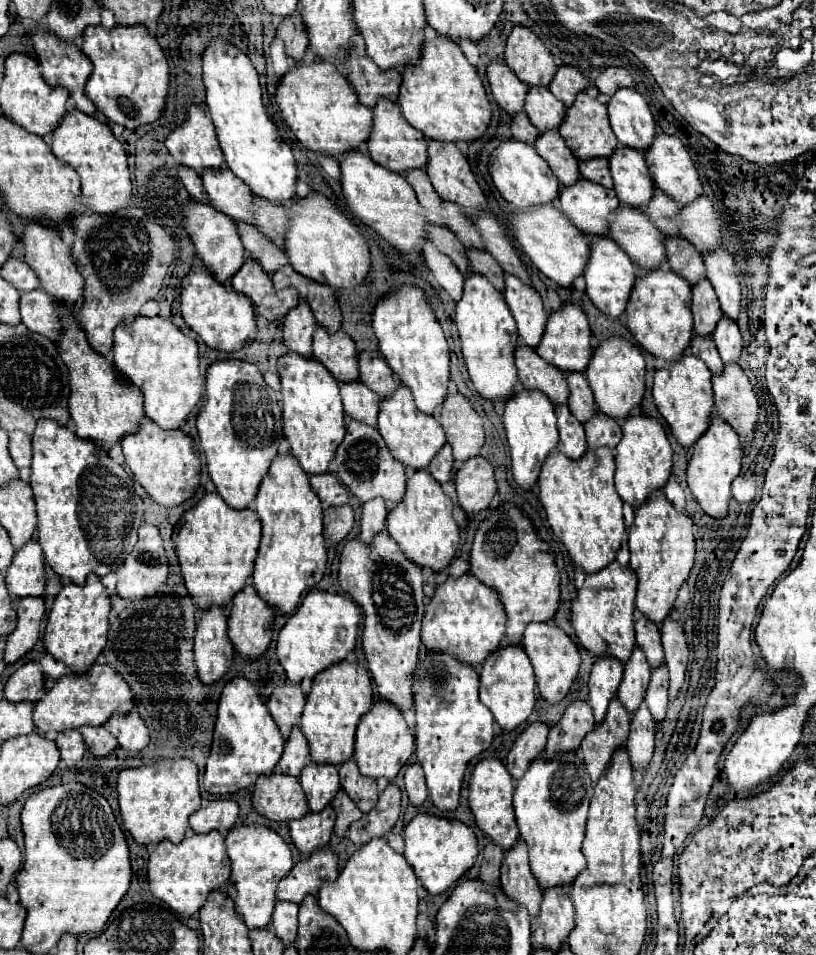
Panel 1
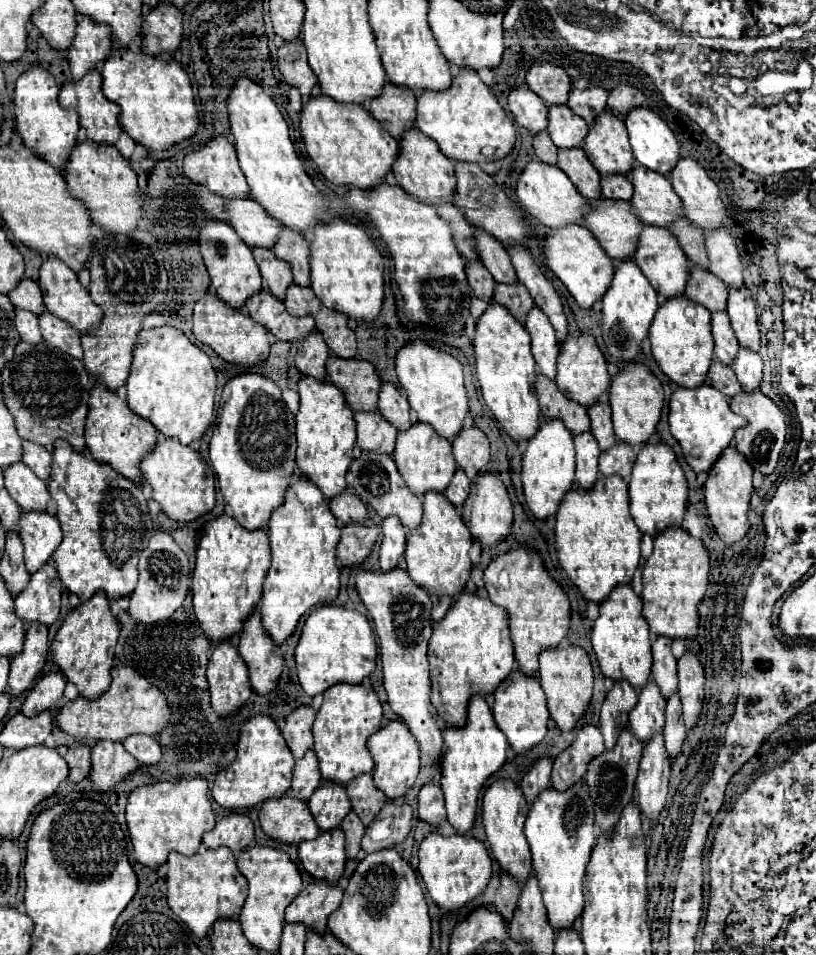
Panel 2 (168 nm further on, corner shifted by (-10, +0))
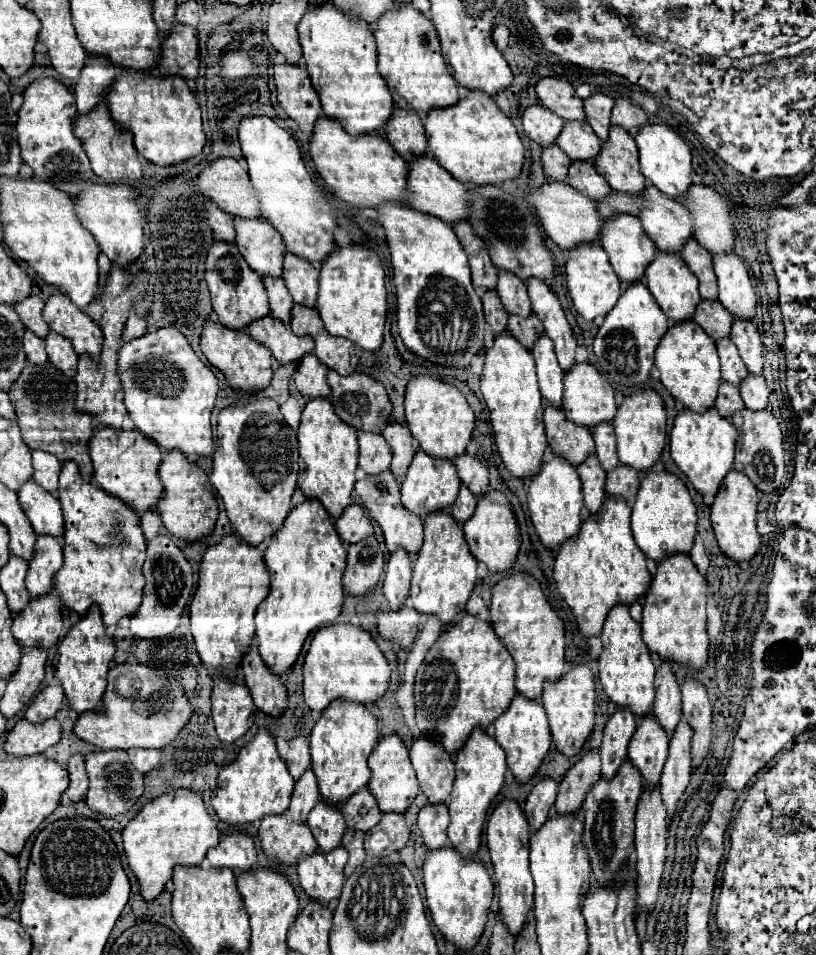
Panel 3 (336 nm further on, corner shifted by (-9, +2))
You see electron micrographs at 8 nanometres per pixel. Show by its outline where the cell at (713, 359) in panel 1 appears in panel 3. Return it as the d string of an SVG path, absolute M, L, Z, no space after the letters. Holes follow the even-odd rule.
M721 382L719 394L717 394L717 400L715 400L715 408L719 408L719 412L723 412L723 416L731 418L731 414L735 410L743 408L743 400L739 396L739 388L735 384Z

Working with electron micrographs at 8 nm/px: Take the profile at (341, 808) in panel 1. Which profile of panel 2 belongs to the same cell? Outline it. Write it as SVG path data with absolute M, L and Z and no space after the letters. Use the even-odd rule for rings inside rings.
M350 812L344 822L340 824L342 832L346 834L346 854L348 858L356 858L360 854L360 840L364 836L364 824L360 822L360 818Z

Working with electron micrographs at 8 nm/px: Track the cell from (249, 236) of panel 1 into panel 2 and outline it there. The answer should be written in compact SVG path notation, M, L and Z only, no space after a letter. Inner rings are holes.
M252 248L252 252L254 252L256 264L260 268L260 274L264 278L266 290L274 298L284 300L284 294L286 294L288 286L292 284L292 270L290 270L288 262L280 262L272 254L272 250L266 250L266 248Z

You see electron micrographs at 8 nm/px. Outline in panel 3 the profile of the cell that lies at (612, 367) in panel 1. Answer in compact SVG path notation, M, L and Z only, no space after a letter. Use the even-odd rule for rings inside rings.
M641 388L629 394L621 402L613 418L619 460L623 464L631 464L635 470L649 470L655 464L655 460L659 460L659 454L665 446L665 426L667 426L665 422L667 422L667 416L665 416L663 400L653 388Z

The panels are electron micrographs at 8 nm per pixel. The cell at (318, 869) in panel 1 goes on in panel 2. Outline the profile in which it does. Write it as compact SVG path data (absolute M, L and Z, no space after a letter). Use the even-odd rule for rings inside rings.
M310 880L310 884L300 892L286 910L286 922L304 924L306 930L318 934L326 932L328 916L338 910L342 900L342 890L328 882Z

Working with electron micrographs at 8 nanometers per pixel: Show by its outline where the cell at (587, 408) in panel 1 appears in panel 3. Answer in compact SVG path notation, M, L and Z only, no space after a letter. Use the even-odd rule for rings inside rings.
M601 422L601 424L597 424L597 426L593 428L593 438L595 438L599 462L601 462L603 470L609 472L611 468L615 468L615 464L619 464L613 424L611 424L611 422Z

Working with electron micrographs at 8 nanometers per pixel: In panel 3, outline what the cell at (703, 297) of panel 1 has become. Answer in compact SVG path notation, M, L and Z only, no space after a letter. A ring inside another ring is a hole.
M721 338L717 342L717 350L719 350L719 358L721 358L721 378L725 382L739 384L743 380L743 376L747 376L747 368L743 364L735 344L731 344L731 338Z

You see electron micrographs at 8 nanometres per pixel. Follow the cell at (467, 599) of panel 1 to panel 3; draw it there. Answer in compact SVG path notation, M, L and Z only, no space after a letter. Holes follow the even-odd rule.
M463 614L455 624L447 626L439 640L429 648L415 678L415 706L417 706L417 728L431 734L453 754L469 738L475 726L487 728L495 716L501 716L507 704L515 696L515 660L507 652L503 640L495 634L493 624L483 622L477 616Z

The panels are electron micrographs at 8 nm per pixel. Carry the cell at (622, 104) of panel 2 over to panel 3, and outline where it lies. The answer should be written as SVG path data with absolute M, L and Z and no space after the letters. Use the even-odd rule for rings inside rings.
M615 100L615 106L611 110L611 122L635 132L641 124L647 122L647 116L639 106L631 104L629 100Z

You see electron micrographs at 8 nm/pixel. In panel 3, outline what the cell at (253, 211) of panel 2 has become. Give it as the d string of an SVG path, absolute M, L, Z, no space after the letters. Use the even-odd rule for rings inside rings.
M235 216L237 238L235 244L245 256L247 264L261 276L281 276L285 242L281 234L265 218L241 218Z

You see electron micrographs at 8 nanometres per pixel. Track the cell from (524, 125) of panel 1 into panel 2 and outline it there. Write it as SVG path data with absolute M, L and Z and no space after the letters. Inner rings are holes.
M540 132L540 136L536 134L534 136L534 152L536 152L536 158L544 164L556 164L556 154L558 154L558 148L550 142L548 134L546 132Z

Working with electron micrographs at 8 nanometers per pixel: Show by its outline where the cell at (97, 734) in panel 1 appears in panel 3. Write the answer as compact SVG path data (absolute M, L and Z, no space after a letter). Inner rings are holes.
M97 750L85 756L87 774L89 774L89 792L87 792L87 804L93 812L105 814L105 816L117 816L123 812L129 812L135 802L143 794L143 774L135 772L133 764L129 762L129 756L125 750Z

